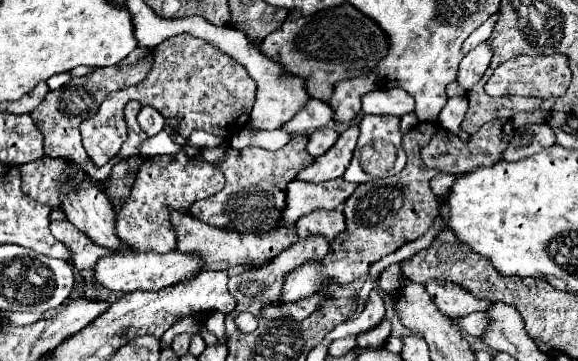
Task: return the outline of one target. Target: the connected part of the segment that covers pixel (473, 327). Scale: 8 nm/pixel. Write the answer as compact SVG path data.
M470 313L466 317L458 317L456 323L460 325L462 331L466 331L468 335L474 335L474 337L480 337L486 329L486 317L484 313Z

